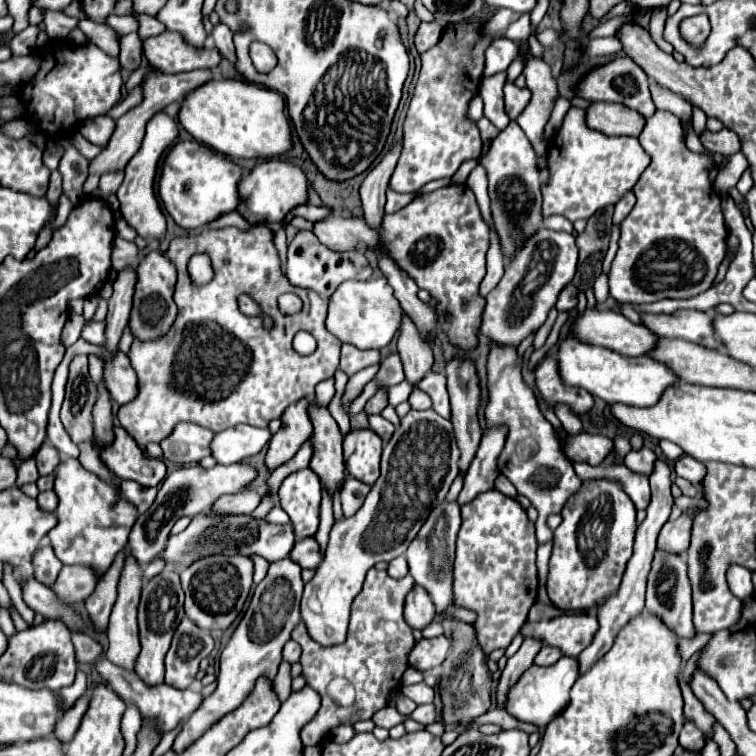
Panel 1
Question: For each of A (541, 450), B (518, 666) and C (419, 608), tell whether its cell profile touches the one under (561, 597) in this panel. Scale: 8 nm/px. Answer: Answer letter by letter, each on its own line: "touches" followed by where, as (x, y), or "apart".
A: touches (571, 496)
B: apart
C: apart

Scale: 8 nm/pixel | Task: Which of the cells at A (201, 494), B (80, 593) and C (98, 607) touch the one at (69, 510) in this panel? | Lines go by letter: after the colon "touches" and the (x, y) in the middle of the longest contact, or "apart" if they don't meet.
A: touches (131, 530)
B: touches (83, 564)
C: touches (112, 562)

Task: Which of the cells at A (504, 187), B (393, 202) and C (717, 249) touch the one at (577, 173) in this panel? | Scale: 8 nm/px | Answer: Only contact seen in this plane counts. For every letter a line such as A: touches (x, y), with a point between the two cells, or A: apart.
A: touches (541, 201)
B: apart
C: touches (649, 163)

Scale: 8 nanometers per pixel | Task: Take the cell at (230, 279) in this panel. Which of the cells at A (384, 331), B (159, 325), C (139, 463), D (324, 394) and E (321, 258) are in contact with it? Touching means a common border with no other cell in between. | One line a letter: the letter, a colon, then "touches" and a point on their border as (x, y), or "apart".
A: touches (327, 327)
B: touches (173, 300)
C: touches (134, 439)
D: touches (317, 385)
E: touches (306, 288)

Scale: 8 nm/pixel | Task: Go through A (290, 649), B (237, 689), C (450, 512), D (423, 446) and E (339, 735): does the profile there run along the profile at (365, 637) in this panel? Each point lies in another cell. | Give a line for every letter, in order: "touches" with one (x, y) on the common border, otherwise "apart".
A: touches (299, 646)
B: touches (293, 629)
C: touches (412, 577)
D: touches (348, 619)
E: touches (337, 725)

